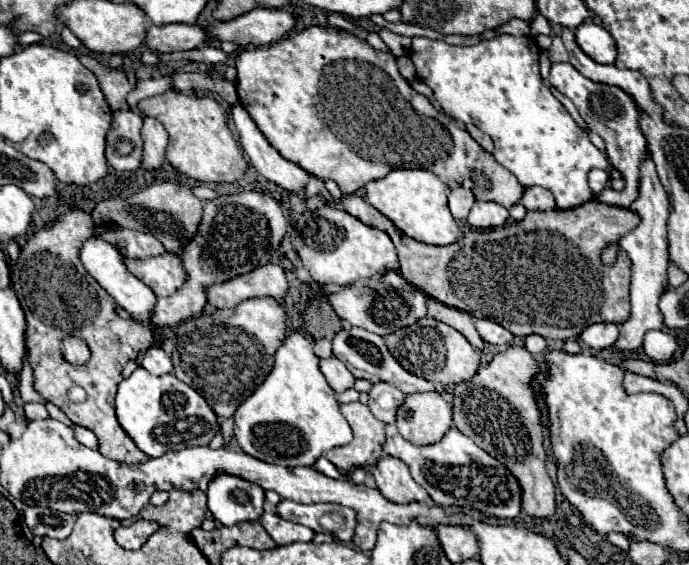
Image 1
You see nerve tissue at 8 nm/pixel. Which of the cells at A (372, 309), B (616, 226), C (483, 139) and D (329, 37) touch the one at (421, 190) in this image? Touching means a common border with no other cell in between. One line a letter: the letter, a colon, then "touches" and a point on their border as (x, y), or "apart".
A: apart
B: touches (403, 231)
C: apart
D: touches (410, 168)

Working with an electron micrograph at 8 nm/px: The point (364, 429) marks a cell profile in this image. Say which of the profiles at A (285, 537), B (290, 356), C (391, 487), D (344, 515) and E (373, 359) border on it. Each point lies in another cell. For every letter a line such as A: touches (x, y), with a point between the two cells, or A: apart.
A: apart
B: touches (349, 427)
C: touches (377, 461)
D: apart
E: apart

